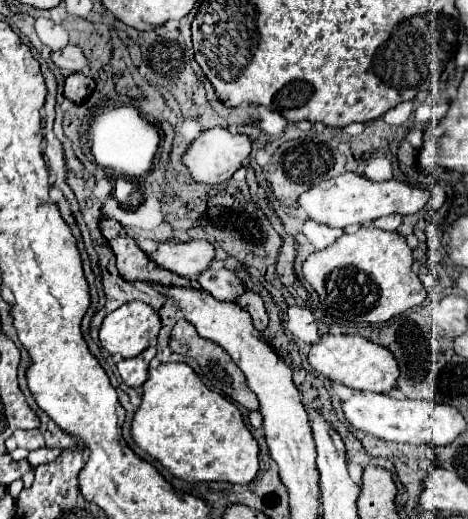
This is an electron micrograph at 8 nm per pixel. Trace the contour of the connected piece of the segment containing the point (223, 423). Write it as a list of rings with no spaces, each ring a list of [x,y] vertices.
[[[183,362],[149,368],[141,406],[131,420],[135,444],[159,460],[173,476],[187,482],[247,484],[259,470],[259,446],[247,430],[239,408],[211,392]]]

